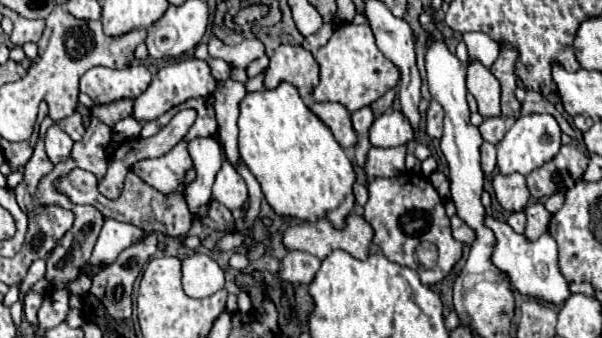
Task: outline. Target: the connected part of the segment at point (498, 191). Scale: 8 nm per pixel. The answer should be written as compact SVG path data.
M495 174L493 176L493 188L497 202L507 210L507 212L519 212L525 208L529 200L529 190L525 186L525 176L521 174Z

